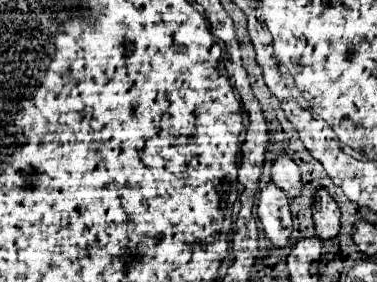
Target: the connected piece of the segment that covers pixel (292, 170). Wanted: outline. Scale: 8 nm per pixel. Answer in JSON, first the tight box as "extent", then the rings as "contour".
{"extent":[272,157,302,199],"contour":[[[278,157],[272,163],[272,183],[288,195],[288,199],[296,199],[302,195],[302,179],[300,179],[300,169],[290,157]]]}

